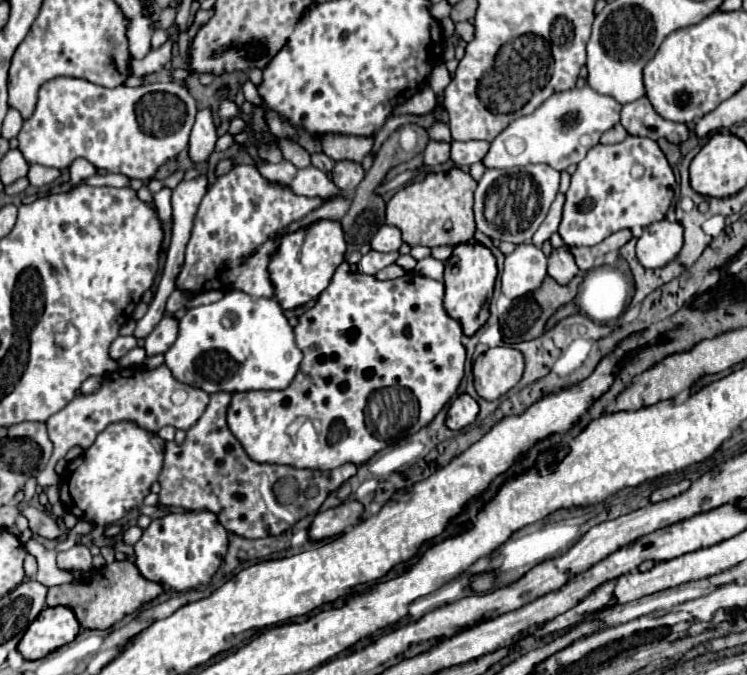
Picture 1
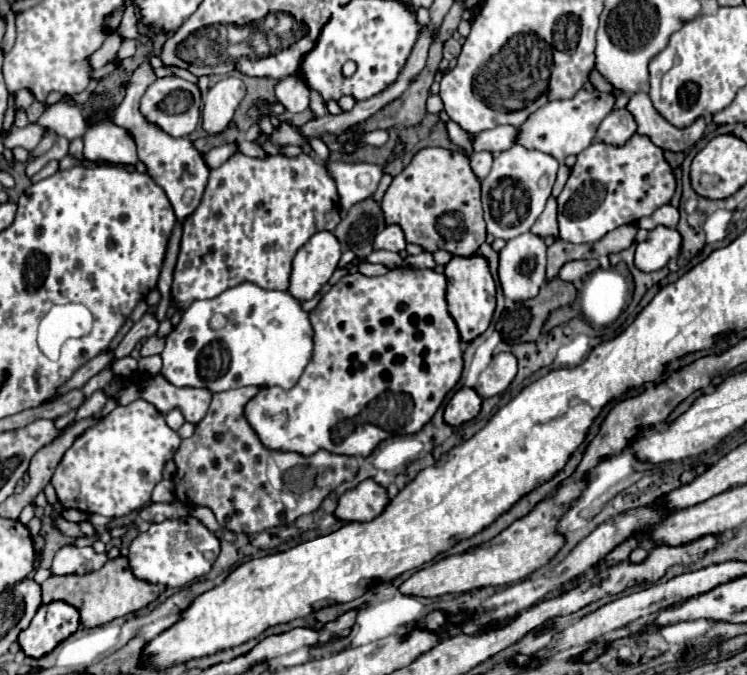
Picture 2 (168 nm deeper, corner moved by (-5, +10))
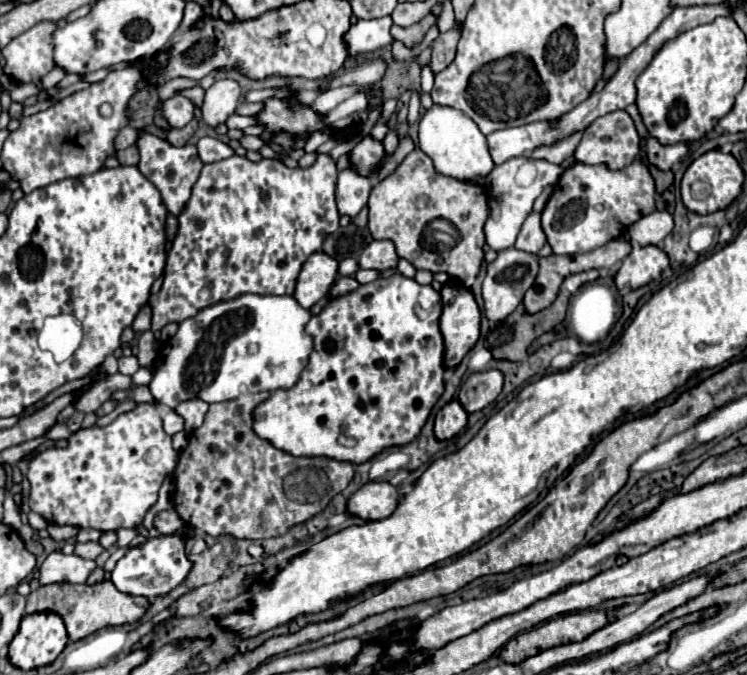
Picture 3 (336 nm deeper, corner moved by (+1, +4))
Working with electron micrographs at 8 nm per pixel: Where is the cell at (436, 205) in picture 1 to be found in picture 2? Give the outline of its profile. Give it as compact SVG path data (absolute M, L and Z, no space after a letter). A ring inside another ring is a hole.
M425 148L417 152L411 164L393 178L381 208L387 224L399 224L405 240L423 246L427 252L443 248L453 256L471 256L485 242L481 182L471 170L469 156L457 150Z

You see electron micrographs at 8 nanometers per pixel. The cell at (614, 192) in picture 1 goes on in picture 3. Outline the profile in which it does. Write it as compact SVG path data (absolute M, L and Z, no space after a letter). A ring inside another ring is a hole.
M633 162L625 170L613 174L605 166L581 166L573 164L561 174L545 210L541 212L541 228L555 254L583 254L591 252L615 238L619 238L627 226L653 212L655 206L655 182L641 164Z

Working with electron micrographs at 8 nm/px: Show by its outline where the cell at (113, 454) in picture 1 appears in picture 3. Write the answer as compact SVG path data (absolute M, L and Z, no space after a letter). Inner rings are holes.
M139 404L135 410L121 414L109 426L79 430L69 438L65 448L43 450L27 470L27 480L31 484L29 508L41 514L49 524L95 528L95 530L119 530L133 528L143 522L147 510L157 502L157 492L177 466L177 452L171 446L171 436L165 434L161 416L155 406Z

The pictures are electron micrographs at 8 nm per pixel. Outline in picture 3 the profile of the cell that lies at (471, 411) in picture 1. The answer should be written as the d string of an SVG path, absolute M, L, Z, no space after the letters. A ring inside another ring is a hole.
M453 400L445 404L435 416L435 438L441 442L451 440L455 434L463 430L465 424L467 424L467 412L457 400Z

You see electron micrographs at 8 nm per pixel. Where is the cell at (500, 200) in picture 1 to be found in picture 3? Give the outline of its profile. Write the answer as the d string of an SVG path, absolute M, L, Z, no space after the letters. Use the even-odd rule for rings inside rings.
M511 158L509 162L495 166L493 172L487 176L487 188L489 188L489 220L485 224L485 236L489 248L495 252L507 250L513 246L521 222L527 218L529 210L533 210L535 198L543 192L545 186L555 186L563 168L557 164L551 164L547 160L531 160L531 158Z

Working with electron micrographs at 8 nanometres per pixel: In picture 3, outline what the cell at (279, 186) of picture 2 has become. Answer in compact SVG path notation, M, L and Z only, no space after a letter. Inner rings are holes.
M319 154L309 168L287 168L279 160L251 162L245 156L231 156L205 164L193 186L191 198L179 214L179 230L171 242L165 276L159 292L151 294L151 330L157 332L169 322L183 322L203 308L233 300L241 294L293 294L297 274L305 260L321 250L323 240L339 228L335 206L335 162Z

